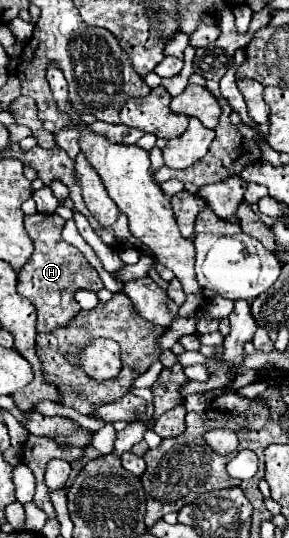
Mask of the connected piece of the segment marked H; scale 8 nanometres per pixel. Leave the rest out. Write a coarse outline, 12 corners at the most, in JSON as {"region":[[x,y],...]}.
{"region":[[64,218],[24,222],[34,254],[20,294],[38,310],[38,332],[80,312],[74,294],[104,284],[84,254],[62,240]]}

